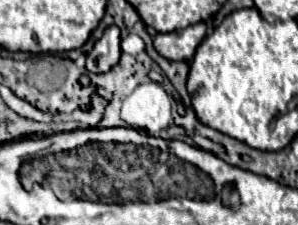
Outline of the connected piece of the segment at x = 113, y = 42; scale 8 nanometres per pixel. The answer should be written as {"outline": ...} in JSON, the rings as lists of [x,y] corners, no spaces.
{"outline":[[[113,24],[105,30],[105,34],[95,42],[93,50],[87,56],[87,70],[101,74],[101,72],[109,72],[121,56],[121,48],[119,48],[119,28]]]}

